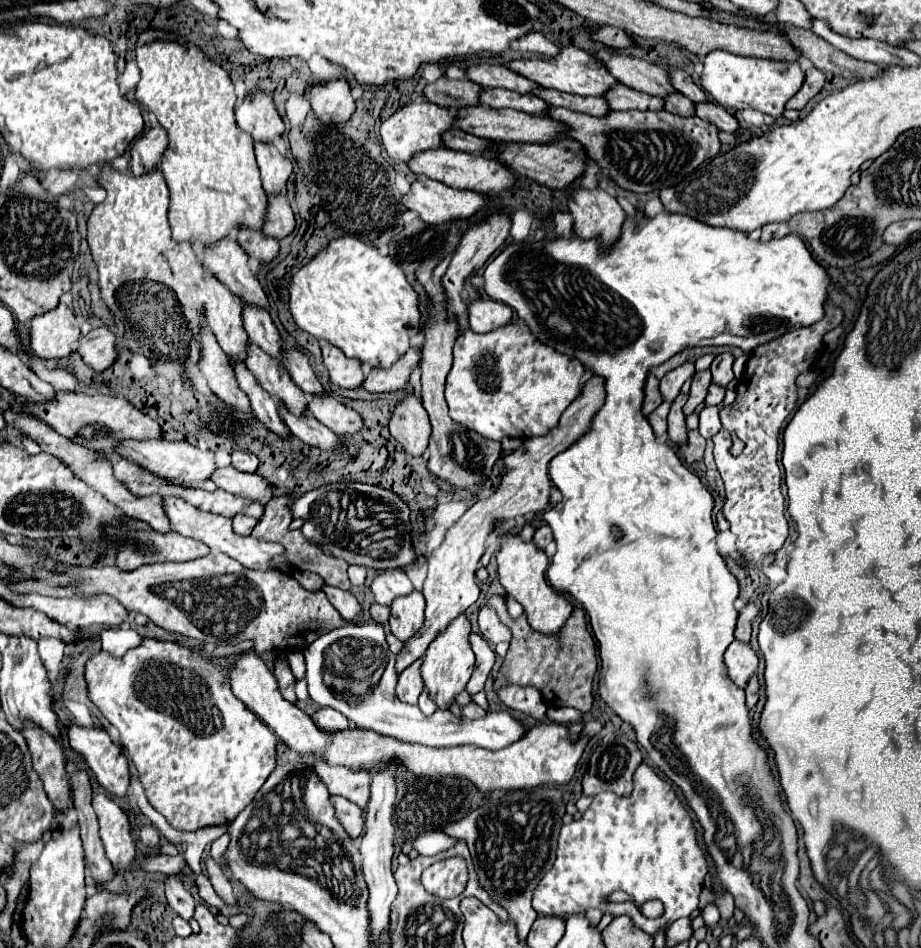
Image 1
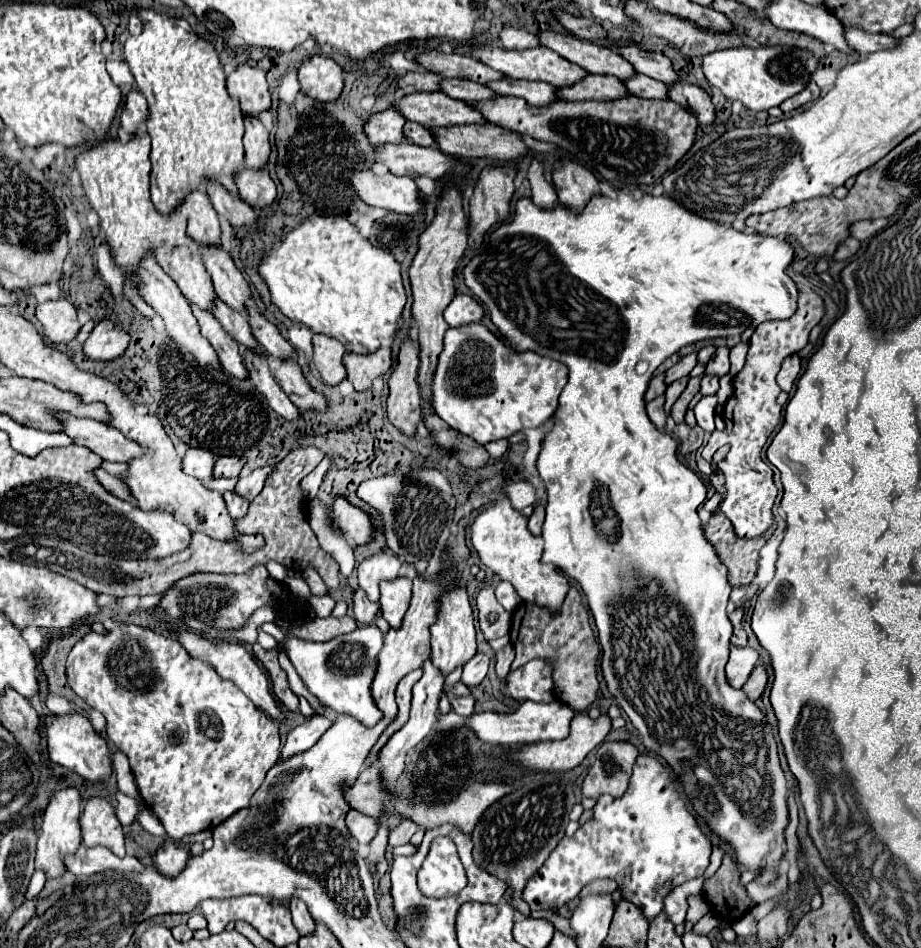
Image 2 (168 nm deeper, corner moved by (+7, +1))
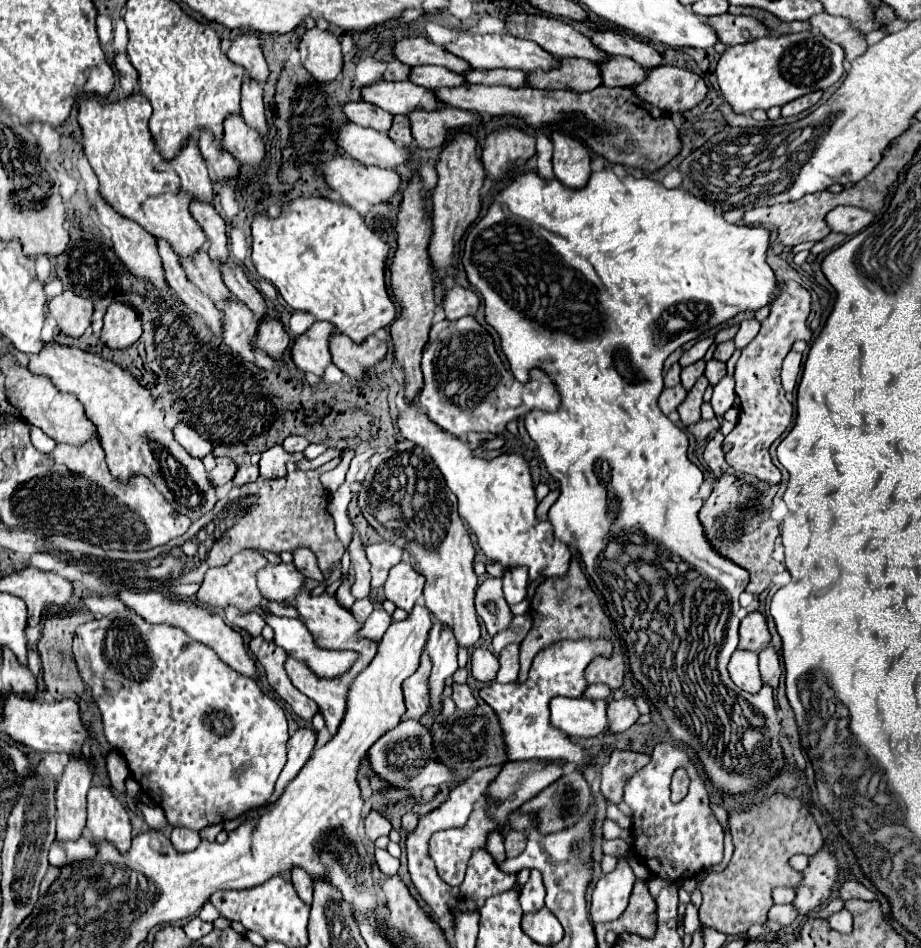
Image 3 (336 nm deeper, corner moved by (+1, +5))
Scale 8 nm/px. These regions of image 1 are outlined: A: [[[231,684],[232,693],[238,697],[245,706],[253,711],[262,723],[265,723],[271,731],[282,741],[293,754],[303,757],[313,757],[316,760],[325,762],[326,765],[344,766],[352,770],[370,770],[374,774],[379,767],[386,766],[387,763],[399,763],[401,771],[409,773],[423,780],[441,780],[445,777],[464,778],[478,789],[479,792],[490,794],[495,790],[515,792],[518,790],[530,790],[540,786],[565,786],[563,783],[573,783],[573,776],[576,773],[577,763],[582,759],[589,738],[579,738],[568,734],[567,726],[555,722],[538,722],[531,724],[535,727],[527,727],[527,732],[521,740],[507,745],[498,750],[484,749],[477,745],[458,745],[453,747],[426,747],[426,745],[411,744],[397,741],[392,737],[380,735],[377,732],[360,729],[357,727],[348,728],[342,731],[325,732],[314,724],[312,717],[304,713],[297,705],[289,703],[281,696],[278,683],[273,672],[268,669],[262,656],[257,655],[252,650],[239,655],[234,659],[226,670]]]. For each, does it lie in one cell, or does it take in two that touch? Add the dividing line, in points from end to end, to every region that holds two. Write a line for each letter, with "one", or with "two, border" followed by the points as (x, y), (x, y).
A: one

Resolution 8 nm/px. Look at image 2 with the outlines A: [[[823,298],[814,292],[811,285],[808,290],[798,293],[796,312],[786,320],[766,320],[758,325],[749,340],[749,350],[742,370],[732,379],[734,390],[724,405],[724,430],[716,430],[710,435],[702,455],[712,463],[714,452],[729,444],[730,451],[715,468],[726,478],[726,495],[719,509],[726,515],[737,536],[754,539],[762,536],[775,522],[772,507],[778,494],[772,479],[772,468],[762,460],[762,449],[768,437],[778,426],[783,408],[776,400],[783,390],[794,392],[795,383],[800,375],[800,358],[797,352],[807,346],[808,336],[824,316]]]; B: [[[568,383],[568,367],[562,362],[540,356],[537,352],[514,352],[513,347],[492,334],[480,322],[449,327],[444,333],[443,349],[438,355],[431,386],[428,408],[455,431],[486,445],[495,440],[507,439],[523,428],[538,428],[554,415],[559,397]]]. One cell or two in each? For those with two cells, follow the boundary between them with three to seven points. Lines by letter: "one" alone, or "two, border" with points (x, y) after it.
A: two, border (796, 355), (789, 355), (781, 363), (780, 369), (775, 376), (775, 382), (781, 389)
B: one

